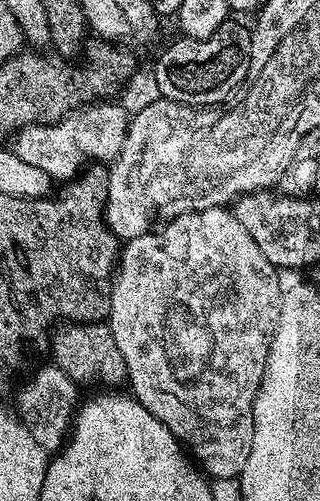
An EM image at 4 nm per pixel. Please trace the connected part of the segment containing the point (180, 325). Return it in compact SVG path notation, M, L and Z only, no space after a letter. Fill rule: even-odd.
M227 206L211 207L205 211L191 211L185 215L179 215L177 219L167 220L161 227L164 227L161 231L159 229L147 231L146 234L129 239L123 244L118 260L118 270L112 281L112 292L108 294L106 322L114 333L114 341L118 344L118 349L122 352L122 361L126 361L128 370L126 383L127 386L132 386L130 391L134 398L146 410L154 413L154 417L158 417L158 421L162 421L166 429L170 429L172 436L180 440L181 444L194 456L195 462L213 480L239 480L242 469L246 469L246 457L250 457L250 441L254 441L254 417L252 416L254 401L262 385L274 329L278 329L282 294L280 279L276 276L279 275L278 268L270 261L266 261L266 253L258 249L254 237L246 233L244 226L238 222L238 217L234 217Z

